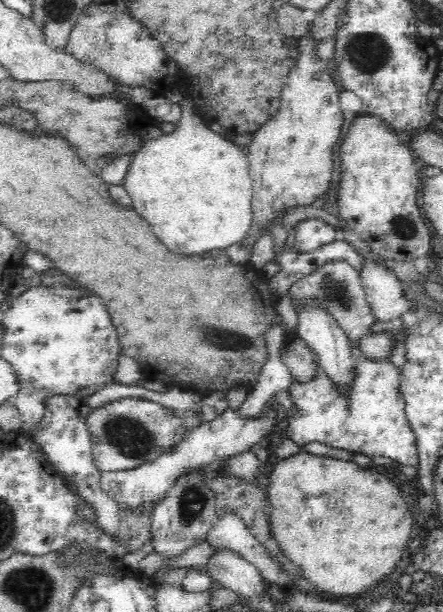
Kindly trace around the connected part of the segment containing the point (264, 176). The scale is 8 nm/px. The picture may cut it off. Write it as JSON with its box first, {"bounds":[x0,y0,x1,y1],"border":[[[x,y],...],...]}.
{"bounds":[238,36,343,252],"border":[[[305,36],[299,39],[298,45],[300,55],[282,87],[281,104],[276,115],[266,120],[266,123],[253,133],[252,143],[245,148],[251,177],[251,207],[254,219],[248,235],[238,244],[250,252],[264,235],[272,234],[272,221],[276,221],[278,217],[286,217],[290,211],[297,208],[311,206],[314,201],[321,201],[321,196],[329,190],[332,179],[333,151],[338,145],[343,127],[343,113],[339,106],[340,90],[330,76],[328,60],[318,58],[314,52],[318,43]]]}

